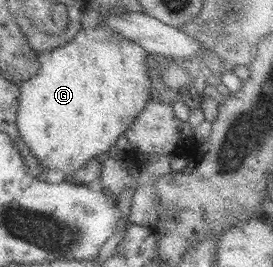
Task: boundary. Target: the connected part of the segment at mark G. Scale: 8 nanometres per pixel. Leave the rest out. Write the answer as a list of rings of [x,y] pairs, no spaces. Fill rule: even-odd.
[[[97,25],[91,29],[79,29],[79,32],[75,36],[67,41],[65,45],[57,46],[52,50],[49,50],[39,60],[39,69],[33,77],[27,79],[27,82],[17,84],[19,87],[19,104],[16,112],[16,125],[19,138],[23,141],[23,144],[27,145],[27,149],[31,151],[33,157],[37,158],[39,165],[47,167],[48,169],[61,170],[65,179],[70,179],[72,172],[76,174],[80,170],[83,164],[87,164],[87,160],[90,158],[105,157],[107,154],[115,151],[114,144],[115,140],[119,138],[119,134],[124,134],[125,131],[129,130],[135,117],[143,110],[145,103],[150,100],[150,88],[149,77],[147,76],[147,57],[148,53],[134,44],[133,41],[127,40],[123,35],[113,33],[107,25]]]

